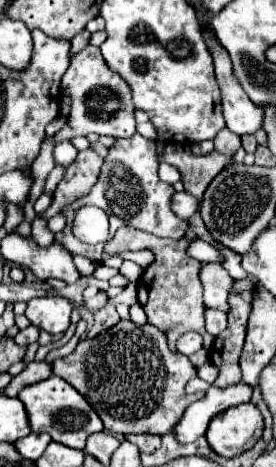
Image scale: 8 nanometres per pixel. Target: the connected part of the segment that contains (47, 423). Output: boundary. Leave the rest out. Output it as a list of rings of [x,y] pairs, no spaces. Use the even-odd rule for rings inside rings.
[[[50,376],[38,384],[32,384],[32,386],[24,388],[18,396],[28,410],[32,430],[46,432],[52,436],[54,442],[60,442],[64,446],[84,450],[86,438],[94,432],[104,430],[98,414],[84,400],[84,396],[80,396],[80,392],[76,392],[72,386],[68,386],[68,382],[64,382],[60,376]]]

